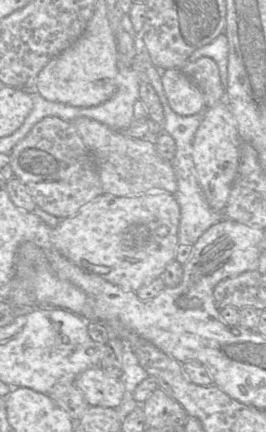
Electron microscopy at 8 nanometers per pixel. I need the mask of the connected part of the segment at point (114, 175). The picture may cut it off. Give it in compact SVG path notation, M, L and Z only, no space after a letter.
M87 117L75 119L73 125L94 158L103 194L136 196L154 188L175 194L177 179L171 161L157 153L153 139L130 138Z

